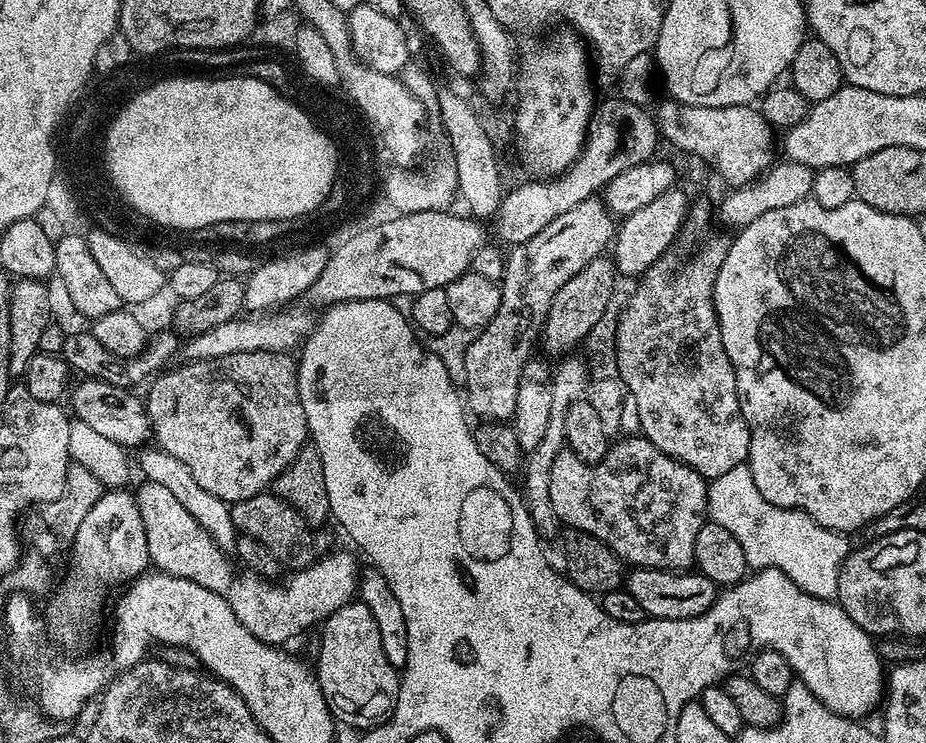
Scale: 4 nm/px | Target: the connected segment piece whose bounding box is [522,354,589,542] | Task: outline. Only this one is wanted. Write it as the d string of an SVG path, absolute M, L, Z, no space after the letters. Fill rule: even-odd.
M576 354L569 355L560 365L555 365L552 382L552 401L550 402L550 422L546 425L546 435L538 442L538 446L527 449L526 459L522 464L522 477L524 476L524 488L522 484L522 499L530 518L534 522L536 532L541 541L555 541L562 525L559 518L554 514L554 506L550 502L550 470L554 466L554 458L565 451L566 445L566 410L574 401L581 399L589 391L589 372L588 365ZM580 358L580 360L579 360ZM557 531L557 532L556 532Z

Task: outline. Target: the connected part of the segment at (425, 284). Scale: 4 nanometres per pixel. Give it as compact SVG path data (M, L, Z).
M434 209L422 210L421 213L406 213L394 222L371 226L347 242L337 243L331 249L326 270L322 270L318 282L314 282L314 286L304 292L303 303L308 303L309 305L305 305L309 309L324 310L334 304L344 304L347 300L392 300L396 294L416 297L426 290L447 288L450 282L471 269L474 254L478 254L478 250L486 243L485 225L481 221L467 215L455 216L453 212Z

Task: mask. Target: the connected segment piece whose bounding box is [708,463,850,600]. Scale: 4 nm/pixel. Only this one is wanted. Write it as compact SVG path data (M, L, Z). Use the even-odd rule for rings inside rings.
M747 463L734 466L734 470L726 470L726 474L709 483L708 520L718 526L726 526L726 530L738 538L749 569L777 568L785 572L806 594L817 596L820 600L832 600L835 597L840 568L850 551L849 537L814 522L814 518L796 508L783 508L774 506L774 502L766 502L766 498L762 498L758 491L758 486L754 486L754 474L748 469Z

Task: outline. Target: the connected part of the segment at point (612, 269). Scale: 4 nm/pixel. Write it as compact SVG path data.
M607 255L596 256L586 266L582 266L582 270L578 270L578 274L574 274L574 278L570 278L570 282L566 282L566 286L562 286L562 290L558 290L558 294L554 294L554 302L550 306L547 318L544 319L544 330L542 333L542 344L544 340L544 348L548 352L564 352L560 354L568 354L573 351L575 346L583 345L590 330L597 324L598 318L606 311L606 306L610 300L613 291L618 288L618 273L615 264Z

